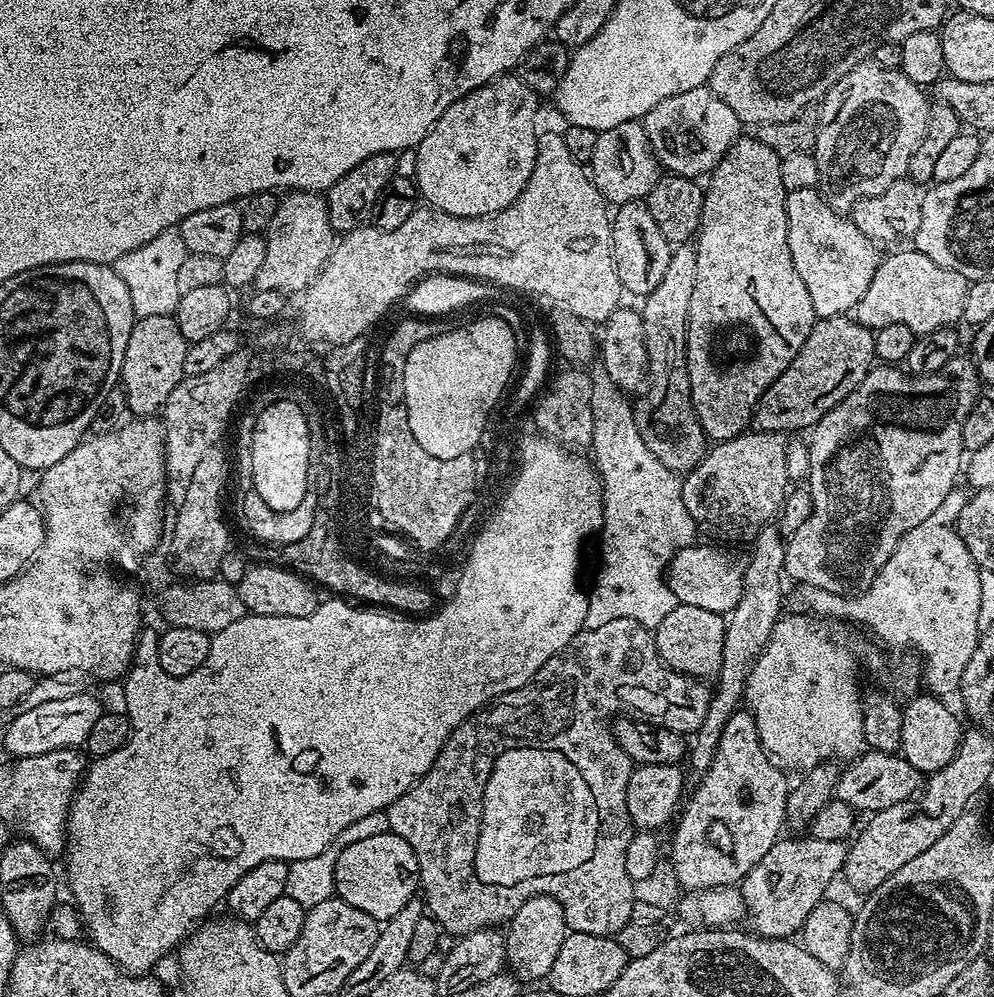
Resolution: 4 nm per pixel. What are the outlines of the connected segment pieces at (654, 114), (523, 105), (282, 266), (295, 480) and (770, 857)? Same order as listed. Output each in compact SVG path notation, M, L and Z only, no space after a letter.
M707 86L664 98L645 114L642 123L661 169L689 178L707 177L742 135L742 125L734 110Z
M505 74L454 102L415 149L417 172L414 181L419 199L427 207L458 218L494 216L514 204L526 182L530 182L536 161L536 101L537 94L519 75Z
M289 191L288 196L279 201L274 218L270 218L270 226L266 233L266 262L262 262L262 270L258 270L255 287L262 292L279 292L281 294L303 293L318 278L334 247L334 229L328 218L328 202L318 192Z
M282 400L258 415L252 428L252 484L266 506L275 512L289 512L306 494L307 467L310 461L310 430L306 415L294 402Z
M807 839L777 840L774 846L770 846L770 850L766 850L762 862L758 862L758 866L754 866L754 870L750 870L750 874L746 874L739 885L740 895L744 897L746 920L747 923L752 923L750 928L755 935L766 936L770 940L795 937L803 929L810 910L814 910L814 906L818 906L829 895L828 887L831 886L832 879L843 873L849 850L845 841Z

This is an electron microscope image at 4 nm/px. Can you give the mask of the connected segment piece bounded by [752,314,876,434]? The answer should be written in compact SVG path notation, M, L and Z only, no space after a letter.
M848 314L817 319L816 325L810 330L810 338L806 338L802 350L798 350L794 362L790 362L788 369L764 391L762 398L756 403L756 411L752 414L755 431L800 434L803 428L805 430L815 428L816 423L823 416L830 414L830 410L834 410L834 406L838 406L838 402L845 400L863 382L866 374L872 371L875 360L873 329L864 328Z

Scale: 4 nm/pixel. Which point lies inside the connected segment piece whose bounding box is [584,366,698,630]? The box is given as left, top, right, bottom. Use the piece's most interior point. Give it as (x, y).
(646, 522)

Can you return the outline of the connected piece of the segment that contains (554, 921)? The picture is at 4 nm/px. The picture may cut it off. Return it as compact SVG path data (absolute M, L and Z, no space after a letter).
M535 896L526 902L522 902L520 909L514 913L506 925L506 943L508 945L507 967L521 981L543 981L550 974L550 966L554 966L554 958L558 958L558 950L562 950L562 942L568 936L569 931L564 907L553 896Z

